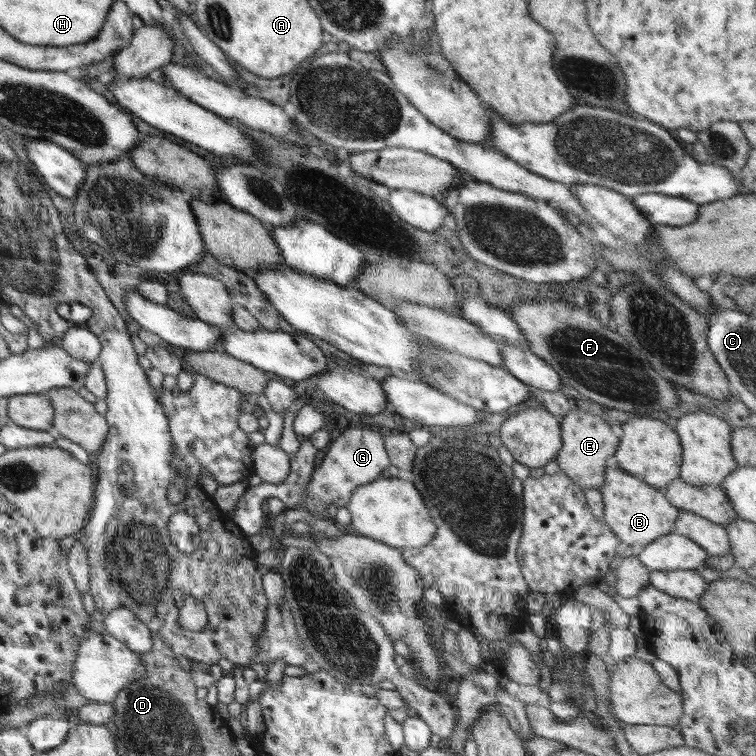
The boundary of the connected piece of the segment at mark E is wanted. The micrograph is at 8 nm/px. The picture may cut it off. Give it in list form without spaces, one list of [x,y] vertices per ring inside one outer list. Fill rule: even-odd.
[[[573,410],[561,422],[561,435],[561,448],[555,457],[560,471],[564,472],[564,475],[574,484],[578,484],[583,492],[586,489],[600,490],[602,483],[604,483],[606,466],[612,461],[613,454],[616,453],[620,441],[612,433],[612,427],[591,412]]]

